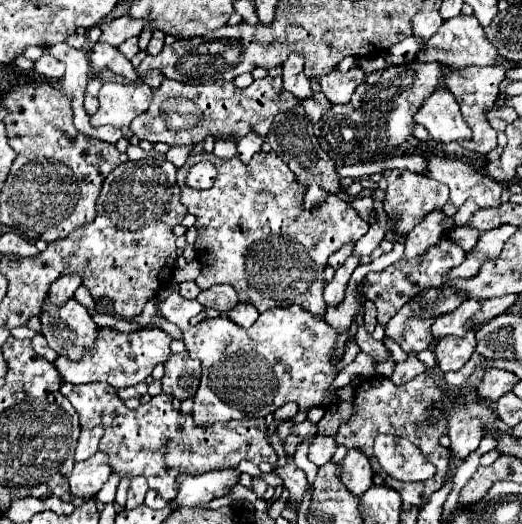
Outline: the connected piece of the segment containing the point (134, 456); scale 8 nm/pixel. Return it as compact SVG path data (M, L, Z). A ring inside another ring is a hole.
M63 383L61 393L79 413L81 427L91 429L101 425L105 429L99 451L107 453L111 469L121 479L143 475L149 483L149 489L157 491L167 501L177 497L175 479L179 475L197 475L213 467L237 467L241 461L251 461L255 465L263 461L271 465L277 463L277 453L265 439L267 423L263 417L201 427L191 415L173 409L173 399L165 393L153 397L149 403L143 403L133 411L123 405L117 389L109 387L109 383L87 383L81 387Z

